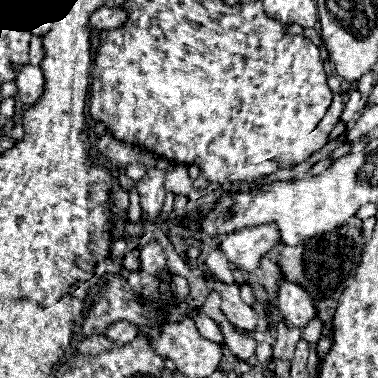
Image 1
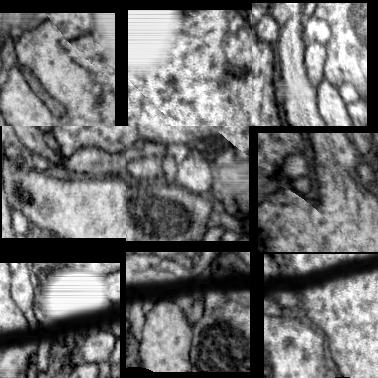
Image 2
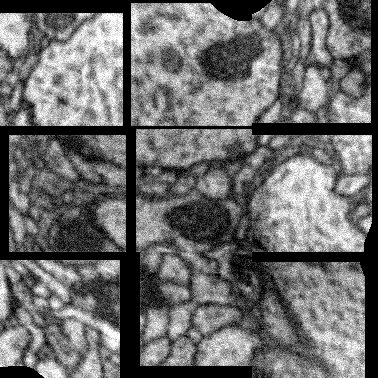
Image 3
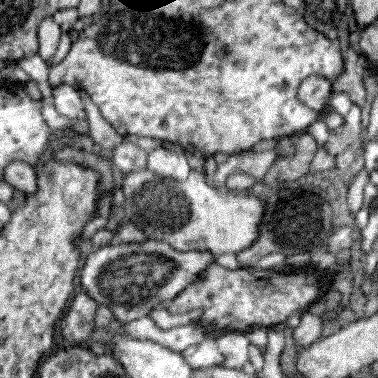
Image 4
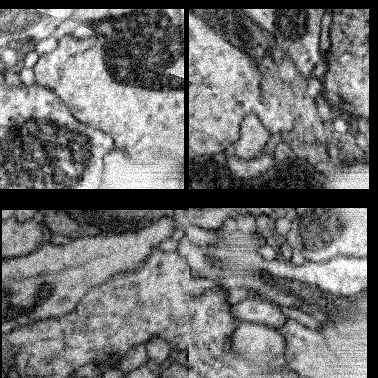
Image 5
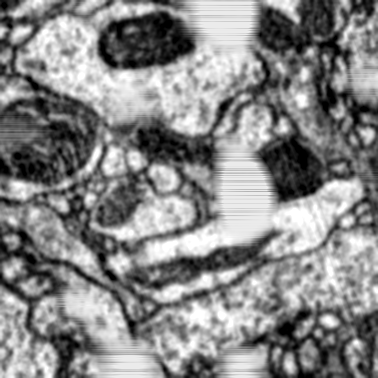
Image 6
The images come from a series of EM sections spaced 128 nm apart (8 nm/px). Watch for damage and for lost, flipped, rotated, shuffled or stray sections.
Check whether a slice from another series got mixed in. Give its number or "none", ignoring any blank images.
none

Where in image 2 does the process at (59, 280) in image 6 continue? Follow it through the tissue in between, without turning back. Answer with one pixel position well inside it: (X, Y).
(164, 352)

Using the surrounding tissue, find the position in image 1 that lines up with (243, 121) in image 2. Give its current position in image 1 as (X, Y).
(129, 82)

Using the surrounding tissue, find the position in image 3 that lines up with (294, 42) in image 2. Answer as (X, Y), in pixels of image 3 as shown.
(289, 34)

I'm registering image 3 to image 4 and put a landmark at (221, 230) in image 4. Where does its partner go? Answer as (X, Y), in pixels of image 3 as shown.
(156, 226)

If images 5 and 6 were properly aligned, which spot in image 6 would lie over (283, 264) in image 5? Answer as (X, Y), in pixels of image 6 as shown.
(89, 239)

